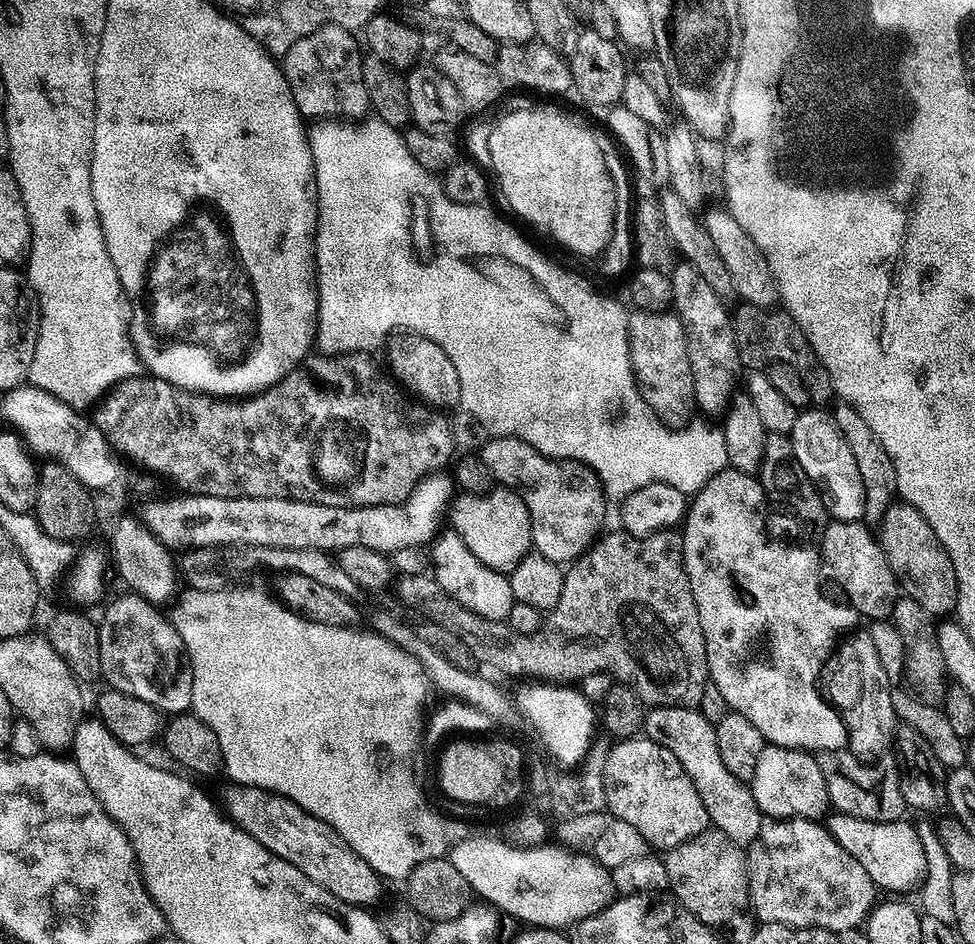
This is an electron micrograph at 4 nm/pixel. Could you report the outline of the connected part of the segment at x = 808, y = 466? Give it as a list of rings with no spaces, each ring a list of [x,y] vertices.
[[[809,407],[797,415],[790,439],[795,467],[816,487],[829,517],[863,521],[866,490],[862,486],[862,474],[858,474],[858,462],[850,446],[846,446],[846,438],[842,438],[835,419],[819,407]]]

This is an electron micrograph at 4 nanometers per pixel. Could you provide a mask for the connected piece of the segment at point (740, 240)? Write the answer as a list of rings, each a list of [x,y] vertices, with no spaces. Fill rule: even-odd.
[[[727,207],[710,209],[704,216],[704,228],[703,231],[710,241],[712,251],[718,254],[730,278],[735,295],[737,297],[740,295],[739,299],[743,303],[753,304],[756,308],[775,309],[778,304],[778,293],[776,280],[772,276],[772,266],[766,262],[764,255],[760,253],[756,242],[750,238],[748,232],[742,230],[742,226],[738,226],[738,222]]]

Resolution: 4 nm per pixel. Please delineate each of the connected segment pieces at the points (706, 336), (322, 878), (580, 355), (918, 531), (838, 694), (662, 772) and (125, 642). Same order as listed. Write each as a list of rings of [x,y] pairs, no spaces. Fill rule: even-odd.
[[[680,262],[671,269],[672,303],[686,334],[686,358],[690,358],[690,374],[694,378],[696,408],[704,412],[723,413],[737,387],[736,375],[742,369],[740,348],[736,345],[736,329],[725,301],[702,278],[699,268],[691,262]]]
[[[229,783],[224,792],[223,811],[266,850],[278,858],[298,866],[311,880],[330,890],[338,899],[353,906],[372,906],[380,896],[381,877],[326,822],[314,818],[290,798],[268,792],[264,788],[247,788]]]
[[[324,118],[319,122],[313,123],[308,133],[308,145],[312,151],[314,158],[314,174],[316,175],[316,205],[318,206],[318,222],[316,223],[316,331],[314,333],[315,347],[320,347],[324,354],[343,354],[346,352],[363,352],[371,353],[371,348],[376,348],[385,343],[388,337],[393,335],[397,330],[406,332],[414,332],[417,336],[424,336],[430,342],[434,342],[442,348],[446,354],[446,358],[450,358],[450,362],[454,364],[454,370],[458,370],[458,386],[460,387],[460,403],[459,407],[465,412],[474,414],[474,418],[478,418],[478,422],[482,422],[482,426],[486,426],[486,430],[492,436],[517,436],[522,442],[526,442],[530,446],[534,446],[543,456],[554,460],[571,460],[575,463],[582,464],[586,468],[591,468],[596,473],[597,480],[600,481],[601,488],[604,489],[604,495],[609,501],[623,501],[625,496],[629,496],[634,490],[644,488],[648,484],[669,484],[674,486],[674,490],[685,494],[695,494],[700,491],[702,486],[706,486],[706,482],[710,482],[710,478],[714,478],[714,474],[724,471],[729,467],[728,455],[726,454],[726,446],[724,445],[724,434],[719,427],[711,428],[704,420],[693,418],[684,425],[683,428],[670,428],[667,424],[663,424],[656,415],[654,410],[646,401],[643,394],[640,393],[640,387],[636,385],[636,377],[632,374],[632,364],[628,358],[628,314],[629,309],[623,308],[618,301],[612,296],[599,296],[590,285],[584,280],[579,280],[572,272],[567,272],[564,268],[559,268],[552,260],[547,260],[522,233],[516,228],[511,228],[506,221],[500,216],[495,216],[484,204],[459,204],[454,202],[447,194],[444,193],[444,185],[433,173],[427,172],[422,166],[418,166],[418,162],[414,162],[414,158],[410,155],[410,150],[406,150],[406,142],[403,135],[397,129],[390,127],[386,122],[375,118],[369,118],[364,125],[359,128],[356,122],[339,122],[334,118]]]
[[[903,502],[892,503],[886,510],[884,517],[880,519],[878,539],[890,566],[894,570],[896,583],[902,589],[903,595],[914,598],[914,602],[918,602],[918,606],[922,606],[922,610],[926,610],[933,618],[944,618],[955,613],[956,599],[958,598],[958,578],[954,574],[950,554],[946,554],[942,542],[938,542],[938,534],[934,534],[934,530],[930,530],[930,522],[926,522],[926,518],[922,518],[918,509]]]
[[[867,634],[852,636],[843,644],[844,641],[835,649],[834,654],[828,657],[822,669],[822,688],[832,707],[844,719],[850,751],[863,760],[875,760],[885,755],[894,744],[898,727],[898,717],[892,701],[894,685],[888,681],[886,670],[882,670],[882,662],[878,662],[878,650],[874,650],[874,642],[870,642]]]
[[[643,735],[620,738],[602,760],[606,790],[607,811],[622,822],[630,822],[653,848],[667,850],[709,831],[706,806],[694,790],[694,782],[682,770],[678,758],[658,742]]]
[[[127,594],[128,596],[120,596],[108,609],[104,612],[104,617],[99,617],[98,627],[100,629],[100,670],[103,679],[109,680],[111,687],[117,692],[123,692],[126,696],[134,698],[142,698],[144,702],[150,702],[162,714],[184,714],[191,709],[192,706],[192,663],[188,661],[188,651],[182,642],[182,638],[178,634],[178,630],[172,625],[171,619],[167,615],[164,616],[159,607],[154,605],[149,600],[144,600],[143,597],[137,594]]]

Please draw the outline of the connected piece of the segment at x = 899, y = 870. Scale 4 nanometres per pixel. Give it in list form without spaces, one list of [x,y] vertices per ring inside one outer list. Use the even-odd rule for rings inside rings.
[[[836,812],[827,817],[826,827],[848,854],[862,862],[862,867],[866,869],[866,874],[870,874],[877,889],[884,891],[885,888],[888,894],[904,894],[900,892],[915,893],[921,887],[927,870],[926,854],[916,833],[916,825],[912,822],[907,824],[906,821],[901,818],[890,822],[874,822]]]

